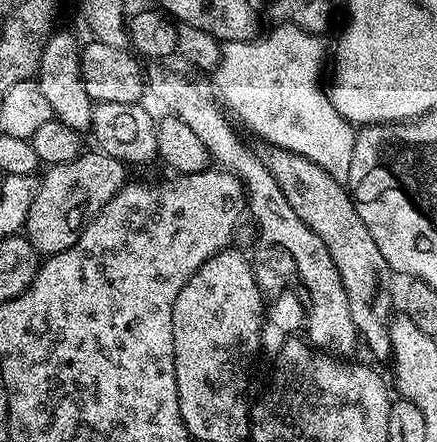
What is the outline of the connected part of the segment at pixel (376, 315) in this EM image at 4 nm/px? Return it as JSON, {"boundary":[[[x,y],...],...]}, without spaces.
{"boundary":[[[275,147],[266,151],[261,153],[260,159],[272,178],[276,178],[284,198],[288,198],[288,206],[292,206],[300,222],[304,222],[304,226],[324,242],[332,262],[336,262],[340,282],[344,282],[348,294],[348,314],[352,314],[361,343],[364,348],[366,344],[376,359],[389,361],[392,311],[386,259],[384,254],[380,254],[380,246],[372,242],[372,234],[368,234],[368,226],[364,226],[349,191],[306,157]]]}

